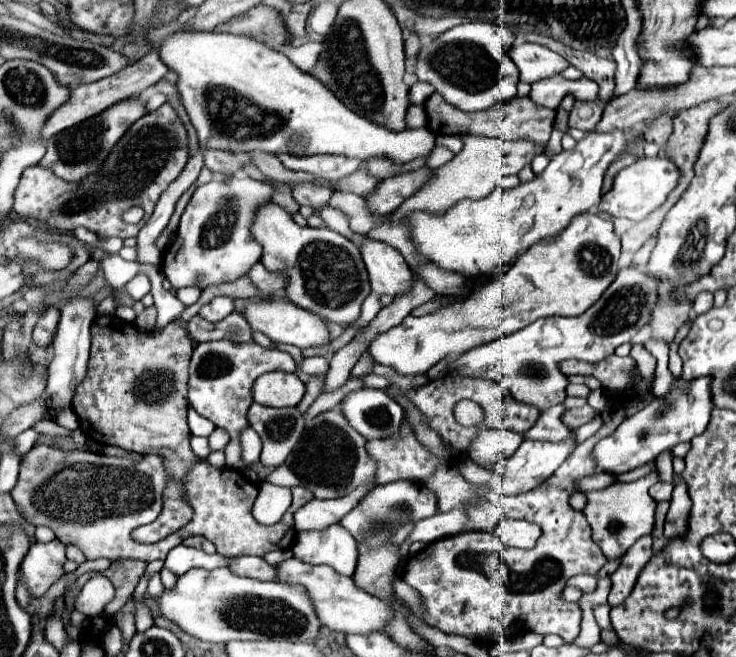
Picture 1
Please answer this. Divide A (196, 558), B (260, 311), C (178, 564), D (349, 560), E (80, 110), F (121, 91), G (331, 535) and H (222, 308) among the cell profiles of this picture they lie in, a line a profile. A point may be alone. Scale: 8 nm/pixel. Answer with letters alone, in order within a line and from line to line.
A C
B
D G
E F
H

